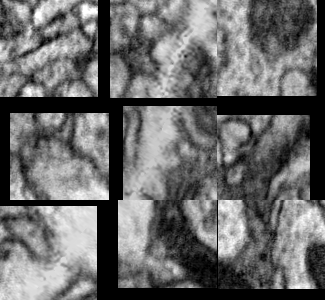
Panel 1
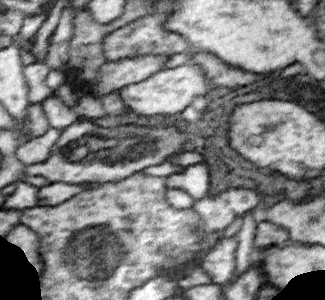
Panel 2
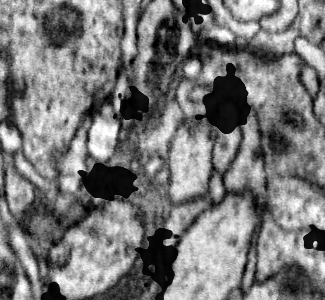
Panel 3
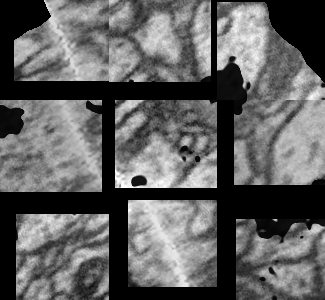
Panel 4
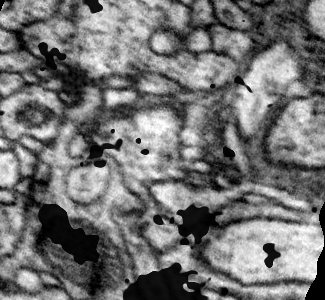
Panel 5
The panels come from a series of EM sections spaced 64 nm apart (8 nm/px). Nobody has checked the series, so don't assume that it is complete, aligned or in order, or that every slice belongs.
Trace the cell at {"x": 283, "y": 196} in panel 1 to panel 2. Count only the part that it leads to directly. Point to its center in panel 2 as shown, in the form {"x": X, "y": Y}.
{"x": 267, "y": 234}

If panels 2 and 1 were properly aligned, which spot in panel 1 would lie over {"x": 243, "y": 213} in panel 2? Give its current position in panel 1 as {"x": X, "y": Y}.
{"x": 269, "y": 190}

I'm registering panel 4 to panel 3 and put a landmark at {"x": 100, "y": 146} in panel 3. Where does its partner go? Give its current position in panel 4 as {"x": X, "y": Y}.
{"x": 144, "y": 111}

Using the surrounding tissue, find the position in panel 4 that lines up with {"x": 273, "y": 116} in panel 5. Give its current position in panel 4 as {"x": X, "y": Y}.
{"x": 191, "y": 42}

